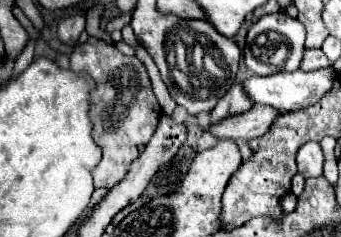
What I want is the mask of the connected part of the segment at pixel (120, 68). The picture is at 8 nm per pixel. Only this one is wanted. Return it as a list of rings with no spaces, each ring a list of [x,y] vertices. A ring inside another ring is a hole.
[[[89,37],[75,47],[71,53],[71,71],[89,73],[95,81],[95,91],[89,95],[89,117],[93,125],[93,141],[99,143],[103,159],[95,167],[93,183],[95,189],[103,187],[109,191],[125,179],[129,165],[139,157],[137,147],[153,137],[161,107],[153,95],[145,65],[137,57],[125,57],[117,47],[107,45],[97,37]]]

